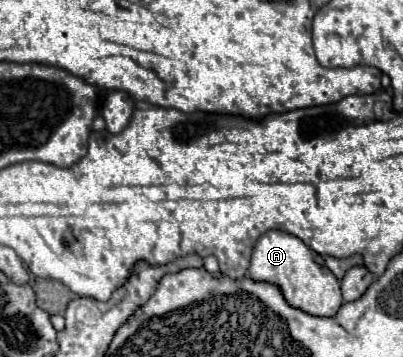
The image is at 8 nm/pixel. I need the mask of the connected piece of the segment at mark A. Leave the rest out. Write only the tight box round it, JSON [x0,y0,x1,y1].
[248,230,344,316]

